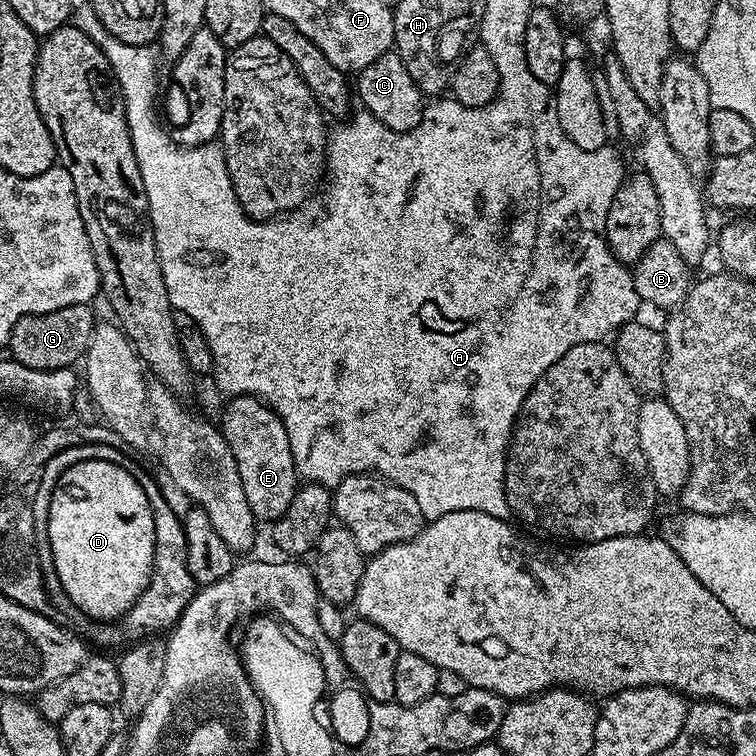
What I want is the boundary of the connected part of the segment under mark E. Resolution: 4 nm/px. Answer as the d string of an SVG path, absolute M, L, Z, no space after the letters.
M233 396L227 403L218 419L218 427L238 462L238 478L242 478L246 502L250 502L250 510L257 521L271 522L282 518L298 487L296 463L290 450L290 438L286 438L286 426L280 421L280 415L257 396Z

